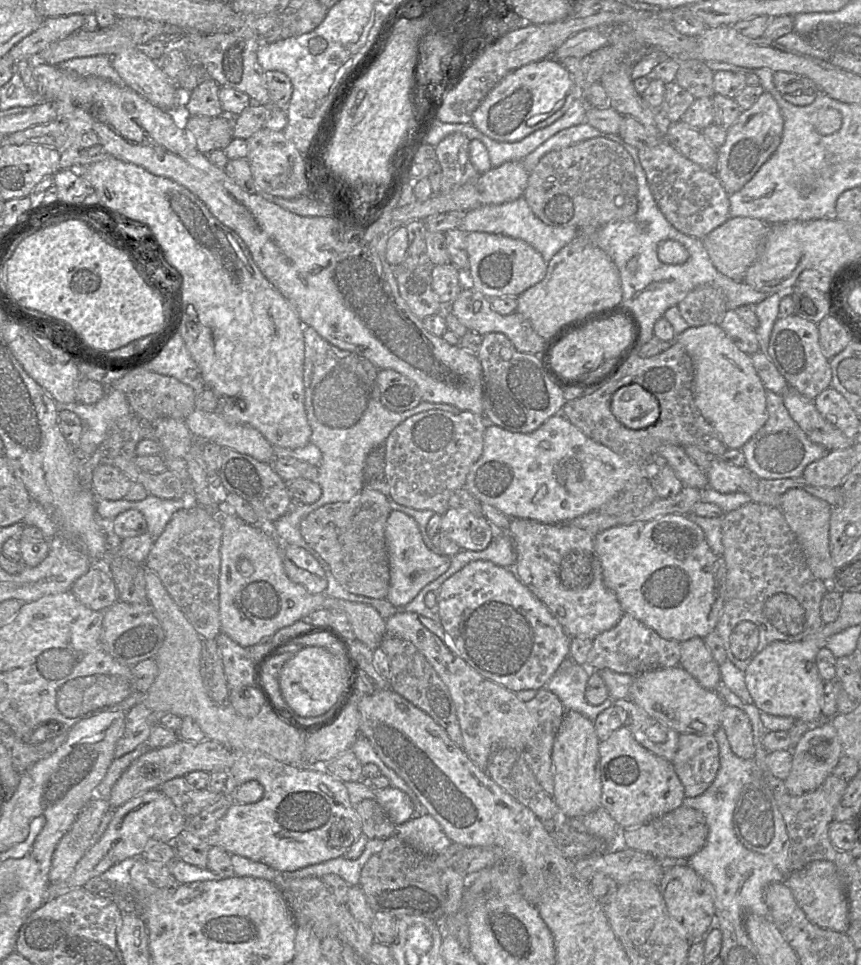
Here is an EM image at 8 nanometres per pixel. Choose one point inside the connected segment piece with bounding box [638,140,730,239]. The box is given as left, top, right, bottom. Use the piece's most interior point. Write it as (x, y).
(693, 200)

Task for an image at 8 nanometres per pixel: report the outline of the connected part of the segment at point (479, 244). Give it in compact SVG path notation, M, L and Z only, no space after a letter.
M486 232L466 233L469 271L463 273L463 287L470 285L489 299L501 296L518 297L544 279L547 263L528 243L508 236Z

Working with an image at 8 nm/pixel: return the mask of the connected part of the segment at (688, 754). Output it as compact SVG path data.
M680 734L672 764L686 797L703 794L720 768L719 747L714 735Z

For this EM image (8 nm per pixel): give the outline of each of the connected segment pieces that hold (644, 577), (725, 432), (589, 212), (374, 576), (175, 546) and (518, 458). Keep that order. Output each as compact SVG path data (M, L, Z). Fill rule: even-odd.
M670 514L647 522L635 522L609 528L595 535L594 547L602 567L605 585L616 594L624 613L633 616L644 625L653 629L663 639L675 640L680 643L693 637L704 639L709 633L715 631L725 599L726 564L723 556L718 556L712 552L703 530L689 520L687 515Z
M719 324L691 326L676 336L692 359L694 365L693 397L702 416L720 435L729 449L741 449L766 423L766 388L758 376L751 355L741 351Z
M592 138L547 153L529 175L524 192L529 207L545 224L595 231L608 223L633 220L638 210L638 183L635 164L629 152L606 138Z
M365 485L352 500L329 503L309 513L300 522L300 533L305 542L328 563L334 578L346 591L368 598L386 599L390 573L385 527L391 511L386 497Z
M191 505L177 511L170 519L163 533L154 542L145 561L145 568L155 572L165 589L193 625L203 640L215 640L220 630L219 574L220 546L223 529L218 517L199 505Z
M556 414L530 433L511 432L495 424L487 424L482 455L470 468L464 487L481 504L489 504L511 518L555 525L566 524L599 509L629 483L635 483L641 477L649 478L645 467L627 462L608 447L586 436L563 414ZM543 442L549 442L552 448L547 449Z

